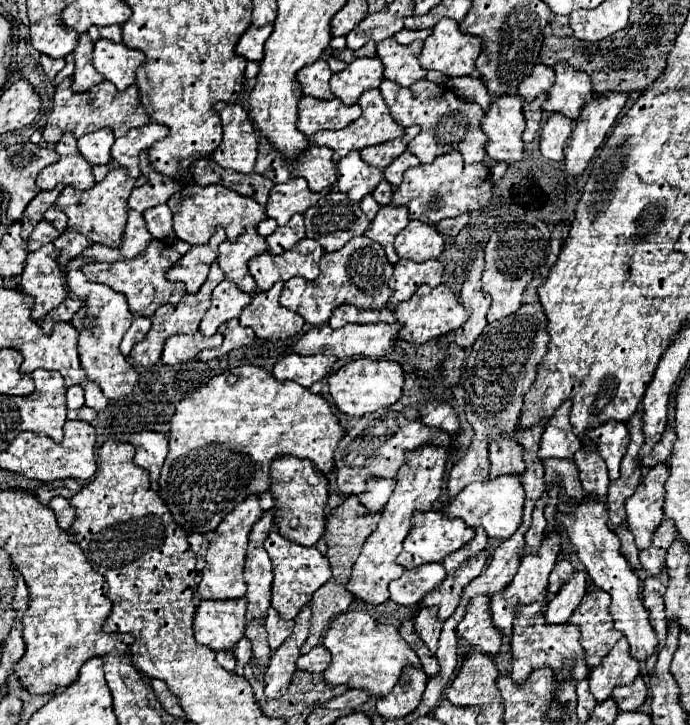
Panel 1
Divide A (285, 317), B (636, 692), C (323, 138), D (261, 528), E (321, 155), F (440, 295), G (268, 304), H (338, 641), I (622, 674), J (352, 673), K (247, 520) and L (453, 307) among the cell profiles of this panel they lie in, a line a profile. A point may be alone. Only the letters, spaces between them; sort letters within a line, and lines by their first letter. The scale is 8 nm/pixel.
A G
B
C
D
E
F L
H J
I
K

